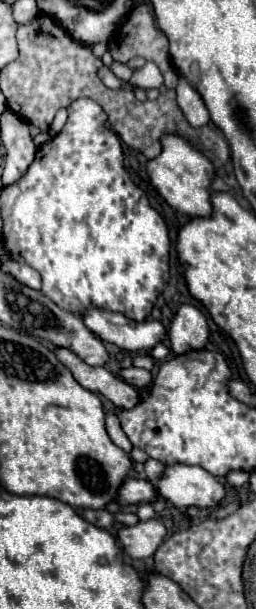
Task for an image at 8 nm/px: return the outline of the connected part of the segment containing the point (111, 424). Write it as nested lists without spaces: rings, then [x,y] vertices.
[[[108,413],[108,415],[106,415],[106,431],[108,431],[110,439],[112,439],[120,449],[124,449],[126,453],[132,449],[132,443],[130,443],[128,437],[124,435],[124,431],[122,431],[122,427],[120,427],[120,421],[116,419],[116,413]]]

